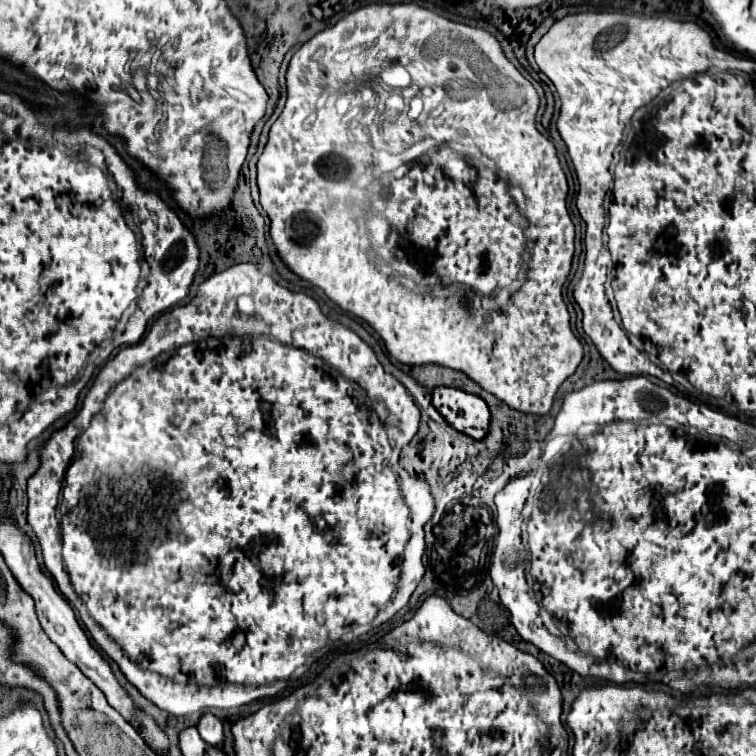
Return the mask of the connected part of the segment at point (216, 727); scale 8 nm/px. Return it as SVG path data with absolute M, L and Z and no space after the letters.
M204 714L198 722L198 732L202 736L202 740L206 740L212 746L220 746L224 742L224 728L222 722L214 716L214 714Z

